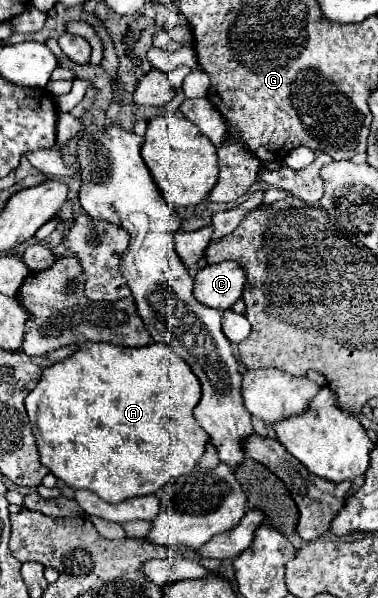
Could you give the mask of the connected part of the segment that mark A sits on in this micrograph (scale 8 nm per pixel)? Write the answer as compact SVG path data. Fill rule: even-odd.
M88 342L72 358L44 368L36 388L26 396L26 412L36 438L40 462L66 486L96 492L106 502L146 496L188 474L204 454L208 434L196 424L192 410L200 400L200 382L190 366L166 344L124 348Z

